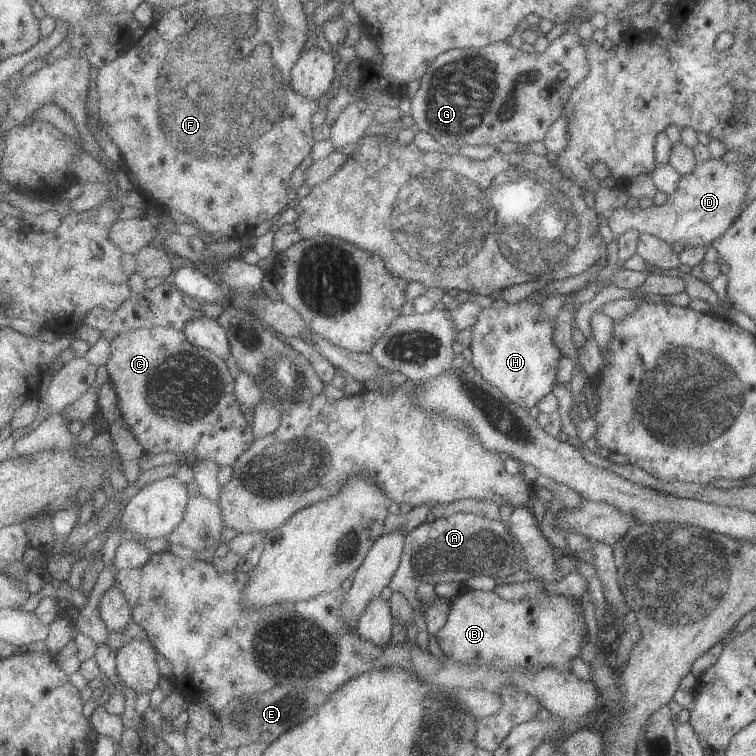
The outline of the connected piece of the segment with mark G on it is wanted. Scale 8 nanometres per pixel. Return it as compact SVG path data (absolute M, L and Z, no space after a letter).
M575 18L573 20L567 20L567 32L561 33L557 38L550 41L546 49L541 52L525 53L519 48L511 46L508 42L493 42L493 44L487 44L483 47L468 46L467 48L453 49L447 54L441 54L430 69L425 73L421 80L420 87L418 88L415 95L410 100L411 102L411 116L414 119L415 124L421 131L427 132L434 139L439 140L443 146L497 146L501 142L513 142L513 144L529 144L531 142L542 141L545 138L545 134L551 128L551 125L557 118L563 115L565 104L569 100L569 95L573 92L573 88L587 76L589 72L589 64L587 64L587 58L585 54L585 48L581 44L581 39L577 36L577 26L580 22L577 22Z

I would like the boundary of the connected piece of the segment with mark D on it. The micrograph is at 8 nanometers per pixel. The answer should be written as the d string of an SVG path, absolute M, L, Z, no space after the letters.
M709 157L695 164L689 174L680 176L677 188L666 196L663 204L647 208L628 208L625 204L623 208L608 213L608 226L617 236L632 230L657 236L674 247L679 242L685 249L709 244L723 235L741 212L750 182L744 173L746 165L748 163L743 160L734 159L726 163L722 158Z

